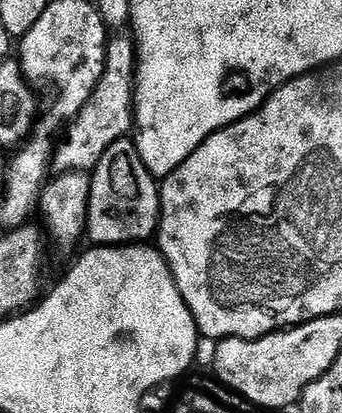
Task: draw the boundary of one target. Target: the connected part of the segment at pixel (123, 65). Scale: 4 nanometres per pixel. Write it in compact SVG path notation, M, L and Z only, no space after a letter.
M129 34L118 35L106 45L106 68L102 79L96 85L92 97L84 105L84 109L69 124L70 132L66 135L66 143L57 146L52 156L52 167L55 172L70 171L89 172L98 164L101 155L115 146L118 139L128 127L128 114L132 109L132 74L136 69L136 44Z

